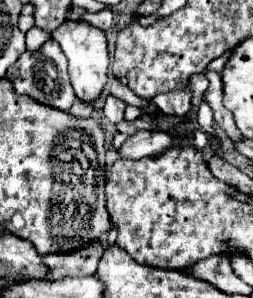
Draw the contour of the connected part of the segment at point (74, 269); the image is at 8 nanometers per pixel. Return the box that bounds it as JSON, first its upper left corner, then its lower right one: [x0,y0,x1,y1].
[42,242,102,282]

